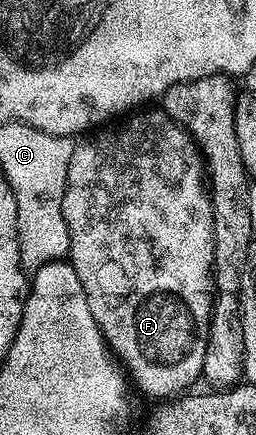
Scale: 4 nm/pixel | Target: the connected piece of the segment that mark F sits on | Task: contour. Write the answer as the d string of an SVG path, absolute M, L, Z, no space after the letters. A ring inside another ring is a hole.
M158 107L155 108L149 109L148 112L132 111L130 114L124 115L118 122L108 123L76 143L73 158L69 158L67 185L63 195L63 217L65 226L69 230L69 242L71 243L69 262L77 274L77 278L81 278L81 286L85 290L85 298L89 302L93 322L97 322L103 340L113 353L114 359L122 365L130 379L131 376L135 379L135 384L141 391L148 392L151 396L163 396L159 398L175 398L186 393L190 389L187 387L195 379L198 381L202 377L205 366L205 354L211 334L211 320L217 301L217 289L213 275L215 271L215 214L211 205L209 184L205 179L205 160L195 137L182 124L176 122L168 112L164 112Z

